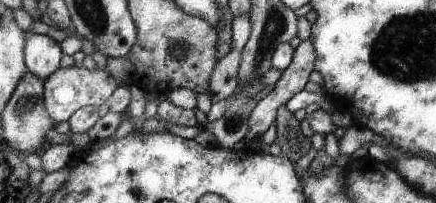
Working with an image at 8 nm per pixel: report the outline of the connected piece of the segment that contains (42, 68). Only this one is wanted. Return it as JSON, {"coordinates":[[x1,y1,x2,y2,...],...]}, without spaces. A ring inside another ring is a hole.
{"coordinates":[[30,33,25,46,25,64,29,72,40,80,48,80,63,57,61,42,44,34]]}

